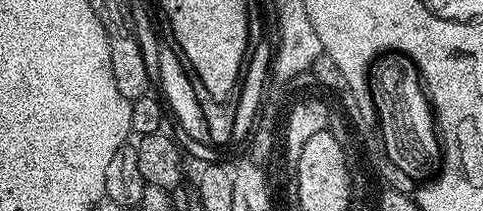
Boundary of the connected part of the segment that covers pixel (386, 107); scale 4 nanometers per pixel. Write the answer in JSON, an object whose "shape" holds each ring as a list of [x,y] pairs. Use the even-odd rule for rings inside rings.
{"shape":[[[388,52],[378,57],[370,66],[368,73],[370,97],[374,103],[373,115],[378,116],[378,124],[382,127],[380,143],[386,151],[386,158],[404,170],[417,182],[426,182],[438,175],[442,163],[440,136],[436,131],[436,121],[432,115],[429,99],[424,85],[418,75],[418,68],[403,52]]]}

